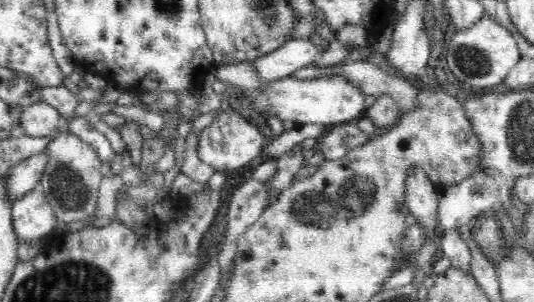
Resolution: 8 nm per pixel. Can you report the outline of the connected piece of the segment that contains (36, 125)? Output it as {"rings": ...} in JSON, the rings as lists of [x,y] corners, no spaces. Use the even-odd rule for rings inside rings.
{"rings":[[[36,103],[24,108],[19,128],[26,136],[50,136],[56,130],[62,118],[59,110],[51,104]]]}

